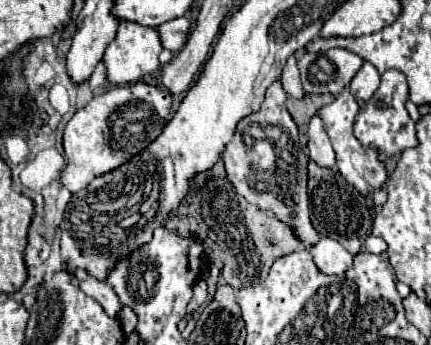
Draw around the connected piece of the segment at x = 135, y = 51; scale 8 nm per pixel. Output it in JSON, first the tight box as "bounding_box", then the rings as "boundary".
{"bounding_box":[104,22,160,86],"boundary":[[[120,22],[116,38],[108,44],[104,54],[104,66],[106,66],[106,80],[114,86],[138,82],[146,74],[154,74],[160,68],[158,54],[160,54],[160,38],[154,28],[140,26],[136,22]]]}

